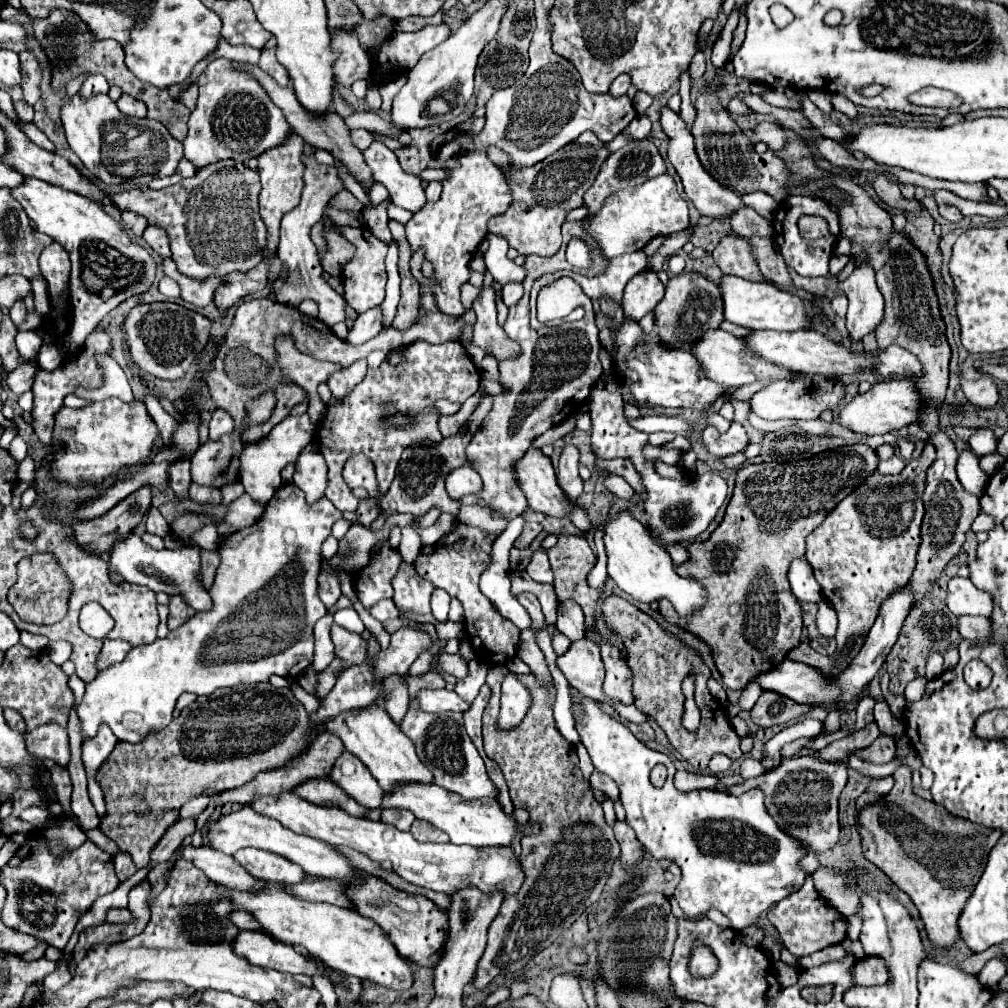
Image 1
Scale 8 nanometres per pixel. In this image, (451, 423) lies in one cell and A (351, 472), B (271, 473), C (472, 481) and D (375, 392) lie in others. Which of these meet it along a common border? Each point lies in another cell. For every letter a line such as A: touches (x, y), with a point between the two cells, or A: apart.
A: apart
B: apart
C: apart
D: touches (438, 427)

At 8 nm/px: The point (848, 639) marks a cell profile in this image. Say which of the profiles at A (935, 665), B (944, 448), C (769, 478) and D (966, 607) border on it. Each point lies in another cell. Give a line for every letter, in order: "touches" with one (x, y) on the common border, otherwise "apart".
A: apart
B: touches (923, 513)
C: touches (833, 509)
D: apart

